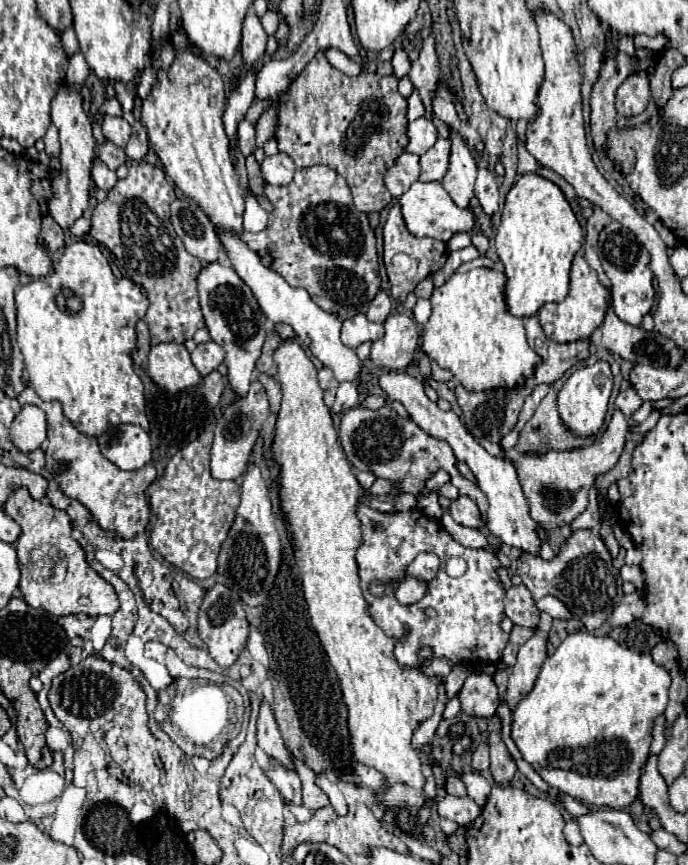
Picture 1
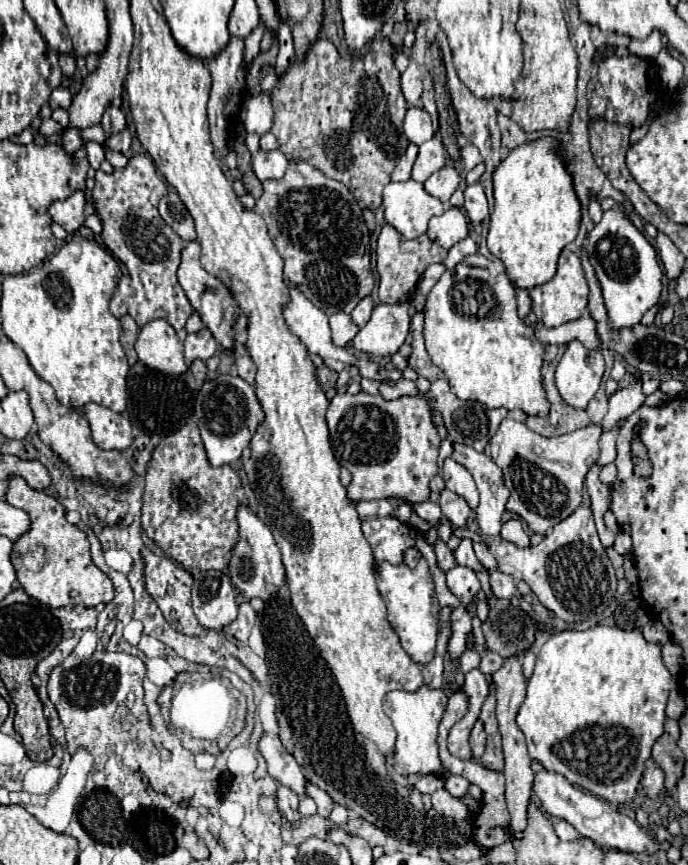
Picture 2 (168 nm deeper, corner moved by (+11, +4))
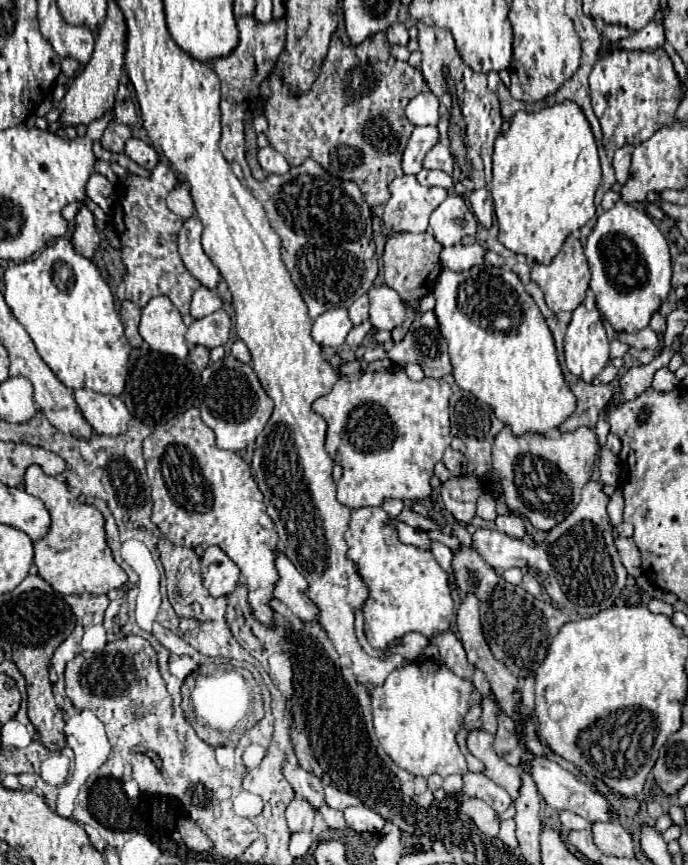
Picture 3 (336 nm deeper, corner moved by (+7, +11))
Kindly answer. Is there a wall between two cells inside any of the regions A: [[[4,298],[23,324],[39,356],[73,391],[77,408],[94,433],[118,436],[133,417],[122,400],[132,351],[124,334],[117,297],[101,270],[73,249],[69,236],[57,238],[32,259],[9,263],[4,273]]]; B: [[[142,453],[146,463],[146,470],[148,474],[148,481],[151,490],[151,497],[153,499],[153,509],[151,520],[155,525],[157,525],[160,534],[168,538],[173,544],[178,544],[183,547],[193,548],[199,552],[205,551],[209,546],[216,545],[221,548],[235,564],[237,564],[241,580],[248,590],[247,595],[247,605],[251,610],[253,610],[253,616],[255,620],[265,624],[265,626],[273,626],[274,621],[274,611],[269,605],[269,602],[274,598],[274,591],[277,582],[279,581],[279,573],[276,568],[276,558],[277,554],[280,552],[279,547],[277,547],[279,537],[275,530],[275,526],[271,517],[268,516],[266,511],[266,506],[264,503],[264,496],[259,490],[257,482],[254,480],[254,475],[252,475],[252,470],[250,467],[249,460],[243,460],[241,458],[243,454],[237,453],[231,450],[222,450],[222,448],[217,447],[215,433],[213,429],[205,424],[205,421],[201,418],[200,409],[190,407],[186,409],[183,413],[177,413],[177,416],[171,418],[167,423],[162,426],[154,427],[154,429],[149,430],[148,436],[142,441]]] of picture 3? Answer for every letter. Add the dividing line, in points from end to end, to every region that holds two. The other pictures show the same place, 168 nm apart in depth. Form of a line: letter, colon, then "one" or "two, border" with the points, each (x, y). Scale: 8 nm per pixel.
A: two, border (73, 391), (76, 388), (84, 387), (99, 393), (120, 396)
B: one

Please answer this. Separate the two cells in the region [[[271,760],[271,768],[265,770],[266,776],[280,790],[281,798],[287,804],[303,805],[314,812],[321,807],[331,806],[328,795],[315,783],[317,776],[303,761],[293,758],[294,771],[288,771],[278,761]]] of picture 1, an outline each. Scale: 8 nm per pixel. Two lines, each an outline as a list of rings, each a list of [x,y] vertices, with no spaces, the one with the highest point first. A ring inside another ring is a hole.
[[[293,758],[293,763],[295,764],[296,773],[298,773],[302,782],[302,799],[304,806],[314,812],[321,807],[331,806],[328,795],[315,783],[315,777],[317,775],[314,771],[308,768],[303,761]]]
[[[270,760],[271,768],[265,770],[265,773],[270,781],[274,783],[274,786],[280,790],[281,798],[284,798],[287,804],[303,805],[302,782],[296,770],[288,771],[278,761]]]

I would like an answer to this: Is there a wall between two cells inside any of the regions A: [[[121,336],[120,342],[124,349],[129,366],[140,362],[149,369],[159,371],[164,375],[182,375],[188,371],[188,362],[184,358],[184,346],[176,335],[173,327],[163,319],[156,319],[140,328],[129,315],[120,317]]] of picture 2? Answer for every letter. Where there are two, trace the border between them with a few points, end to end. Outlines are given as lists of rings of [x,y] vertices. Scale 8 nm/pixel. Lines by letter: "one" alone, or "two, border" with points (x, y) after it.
A: two, border (140, 328), (133, 346), (138, 361)

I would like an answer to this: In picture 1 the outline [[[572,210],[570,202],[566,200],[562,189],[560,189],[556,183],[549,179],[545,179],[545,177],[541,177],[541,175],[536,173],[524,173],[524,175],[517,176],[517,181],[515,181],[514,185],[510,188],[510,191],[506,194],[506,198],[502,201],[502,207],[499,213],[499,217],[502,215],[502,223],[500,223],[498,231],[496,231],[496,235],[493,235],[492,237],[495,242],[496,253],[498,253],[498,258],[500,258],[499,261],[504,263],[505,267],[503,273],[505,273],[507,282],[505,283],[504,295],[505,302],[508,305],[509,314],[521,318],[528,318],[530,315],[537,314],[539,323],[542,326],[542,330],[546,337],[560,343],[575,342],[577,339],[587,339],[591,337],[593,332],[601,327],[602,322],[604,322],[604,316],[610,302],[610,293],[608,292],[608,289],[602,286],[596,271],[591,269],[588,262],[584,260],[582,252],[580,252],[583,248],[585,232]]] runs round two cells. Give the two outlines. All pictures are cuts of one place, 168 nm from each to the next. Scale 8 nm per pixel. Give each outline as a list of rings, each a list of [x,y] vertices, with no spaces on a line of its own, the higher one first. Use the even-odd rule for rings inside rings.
[[[532,172],[517,176],[517,181],[506,194],[499,213],[499,217],[502,215],[502,223],[492,238],[499,261],[505,267],[503,273],[507,282],[504,295],[509,314],[528,318],[537,314],[546,303],[559,303],[568,295],[572,260],[575,254],[582,251],[585,238],[585,232],[572,210],[570,202],[556,183]]]
[[[582,252],[575,254],[569,276],[569,291],[563,301],[549,302],[540,307],[537,316],[546,337],[560,343],[587,339],[601,327],[610,302],[610,293],[602,286],[596,271],[584,260]]]

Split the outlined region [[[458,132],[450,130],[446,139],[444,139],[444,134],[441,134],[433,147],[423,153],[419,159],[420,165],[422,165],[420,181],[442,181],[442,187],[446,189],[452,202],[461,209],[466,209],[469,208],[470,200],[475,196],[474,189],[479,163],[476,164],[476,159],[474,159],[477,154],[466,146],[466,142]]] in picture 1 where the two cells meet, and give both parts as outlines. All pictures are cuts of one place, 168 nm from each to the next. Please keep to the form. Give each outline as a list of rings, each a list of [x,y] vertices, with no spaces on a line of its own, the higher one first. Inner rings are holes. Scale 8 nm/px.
[[[450,130],[451,154],[449,167],[442,178],[442,187],[450,195],[452,202],[461,209],[469,208],[470,200],[475,196],[475,182],[477,178],[477,154],[467,147],[457,130]]]
[[[441,134],[433,147],[423,153],[419,159],[420,165],[422,165],[420,181],[442,181],[449,167],[451,145],[451,138],[446,136],[444,139],[444,134]]]

